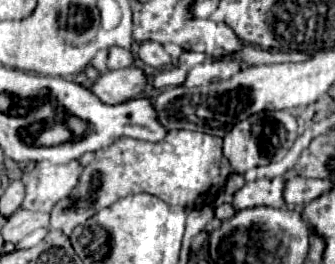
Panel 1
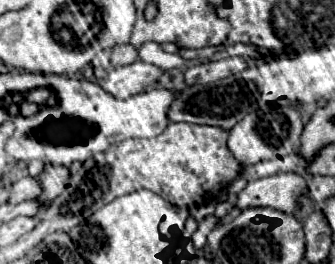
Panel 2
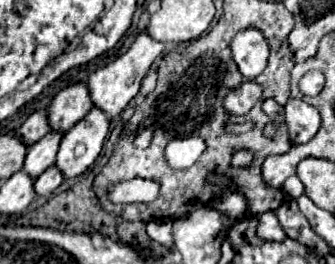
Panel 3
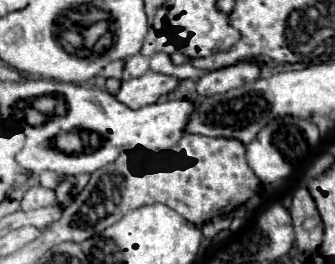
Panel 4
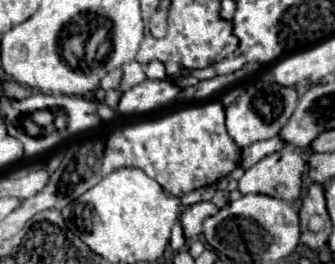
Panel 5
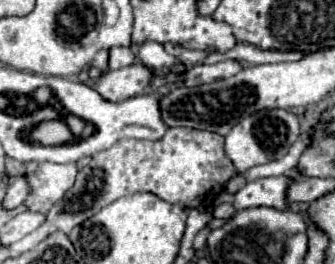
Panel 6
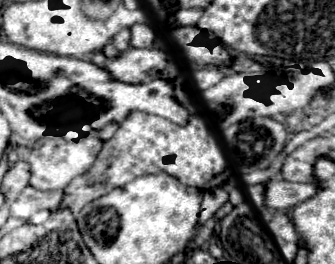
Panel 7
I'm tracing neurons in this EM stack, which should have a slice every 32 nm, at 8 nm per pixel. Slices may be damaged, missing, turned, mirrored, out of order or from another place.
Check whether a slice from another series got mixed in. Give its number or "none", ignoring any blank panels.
3

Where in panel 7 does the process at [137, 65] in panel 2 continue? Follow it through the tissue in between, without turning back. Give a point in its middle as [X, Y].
[131, 67]

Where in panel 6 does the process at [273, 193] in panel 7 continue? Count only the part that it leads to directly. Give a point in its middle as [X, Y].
[302, 189]

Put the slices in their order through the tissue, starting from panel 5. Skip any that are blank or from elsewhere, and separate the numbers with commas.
5, 4, 2, 6, 1, 7

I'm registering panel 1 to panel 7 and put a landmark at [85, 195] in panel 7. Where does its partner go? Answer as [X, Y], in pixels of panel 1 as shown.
[75, 216]

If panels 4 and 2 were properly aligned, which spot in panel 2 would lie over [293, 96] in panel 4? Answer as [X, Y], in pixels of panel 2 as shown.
[283, 85]

